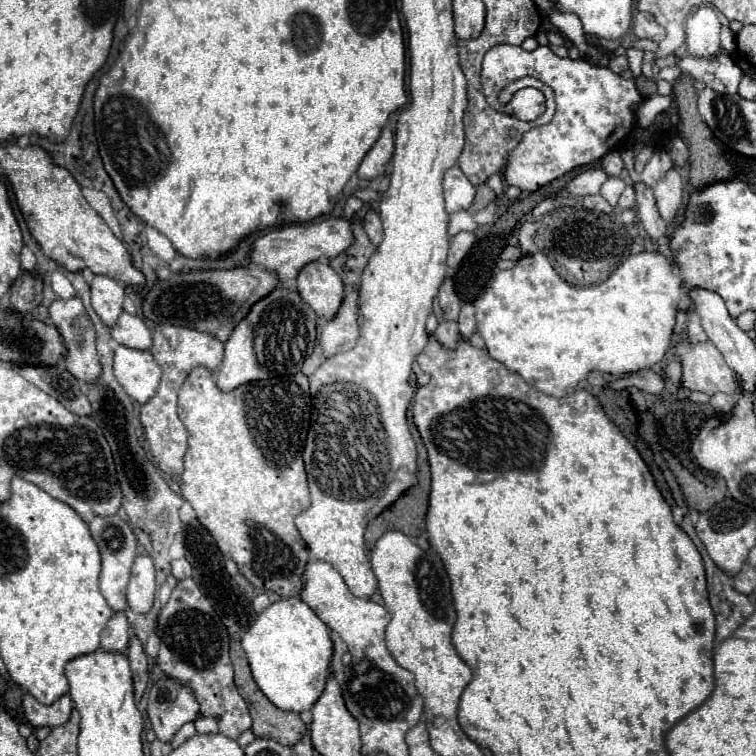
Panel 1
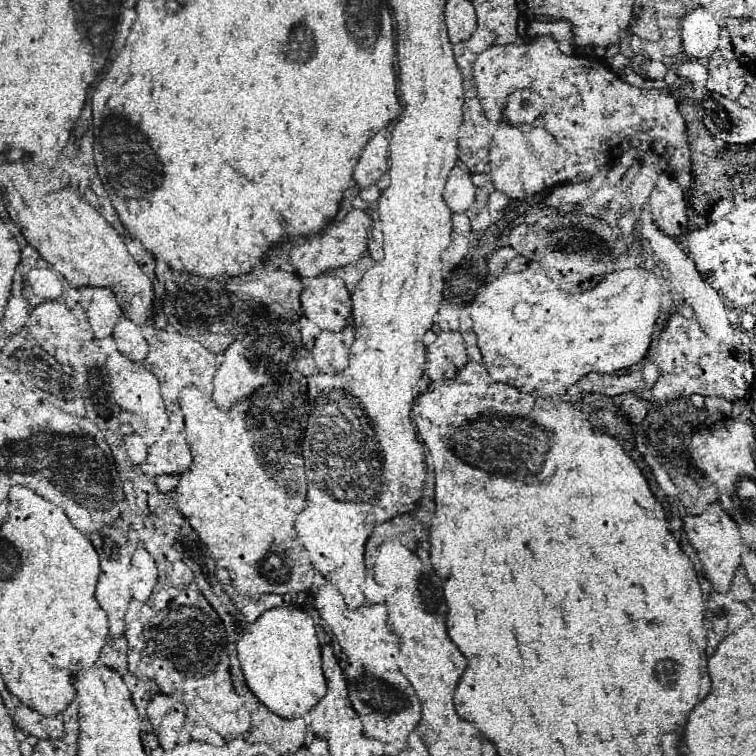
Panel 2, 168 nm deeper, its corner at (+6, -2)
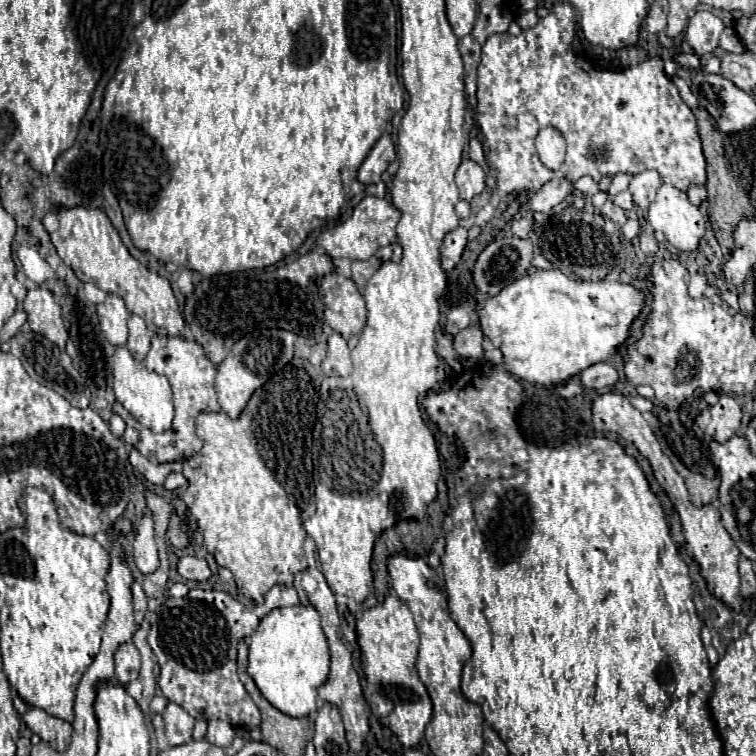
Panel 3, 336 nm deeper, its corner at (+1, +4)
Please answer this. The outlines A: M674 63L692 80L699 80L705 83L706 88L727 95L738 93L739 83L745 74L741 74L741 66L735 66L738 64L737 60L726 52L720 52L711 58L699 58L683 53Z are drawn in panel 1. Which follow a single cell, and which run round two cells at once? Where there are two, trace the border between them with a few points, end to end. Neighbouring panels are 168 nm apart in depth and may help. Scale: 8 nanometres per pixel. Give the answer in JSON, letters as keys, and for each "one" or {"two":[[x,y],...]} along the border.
{"A":"one"}

